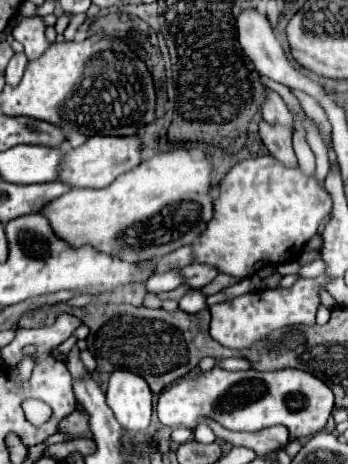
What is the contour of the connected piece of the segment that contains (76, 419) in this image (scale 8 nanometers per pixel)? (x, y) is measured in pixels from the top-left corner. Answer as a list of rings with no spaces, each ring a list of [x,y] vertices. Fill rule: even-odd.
[[[71,413],[63,423],[61,423],[61,431],[69,433],[69,435],[77,435],[77,437],[93,437],[89,431],[89,415],[87,413]]]

